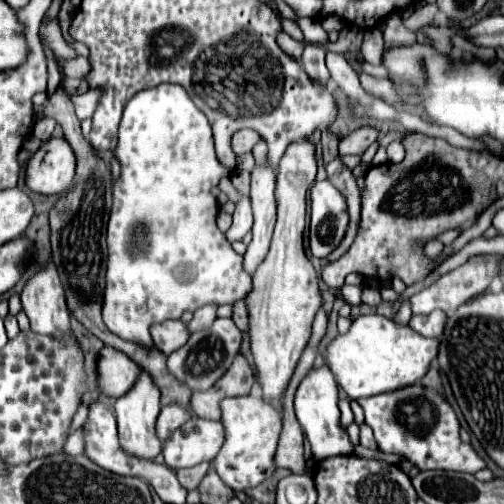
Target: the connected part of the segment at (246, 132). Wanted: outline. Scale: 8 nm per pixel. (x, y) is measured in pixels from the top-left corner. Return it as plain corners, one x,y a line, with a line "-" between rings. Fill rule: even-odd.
240,129
232,135
232,149
236,155
242,155
242,153
248,153
252,151
252,147
260,141
260,135
252,129

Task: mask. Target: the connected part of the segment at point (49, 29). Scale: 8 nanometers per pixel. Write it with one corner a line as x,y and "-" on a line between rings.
50,21
48,25
42,25
40,35
44,37
46,45
56,53
56,57
66,57
66,59
74,59
74,57
78,57
76,51
64,41
58,21

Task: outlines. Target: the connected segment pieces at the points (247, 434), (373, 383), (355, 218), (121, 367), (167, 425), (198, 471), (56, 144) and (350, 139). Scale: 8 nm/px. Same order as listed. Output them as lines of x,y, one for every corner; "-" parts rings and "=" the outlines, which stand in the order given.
252,395
222,399
220,409
222,409
220,423
224,425
226,439
222,449
212,461
214,469
234,493
252,489
274,473
274,451
282,429
280,413
276,413
276,409
272,409
272,405
268,405
266,401
260,401
258,397
=
370,313
354,319
346,333
336,335
328,343
326,367
336,377
340,389
356,401
420,381
436,357
436,349
438,339
420,337
410,327
398,327
392,319
=
332,159
328,165
326,165
326,173
328,173
328,181
340,189
340,193
344,193
344,199
346,199
346,205
348,205
348,215
350,215
350,223
348,223
348,231
342,239
342,243
338,245
336,251
332,251
326,259
328,263
340,259
352,245
354,237
356,237
356,231
358,231
358,223
360,223
360,191
358,191
358,185
356,185
356,179
354,175
342,165
340,159
=
104,347
98,357
98,383
100,391
108,397
122,397
140,379
140,367
124,353
112,347
=
176,403
174,405
166,405
166,407
162,407
162,411
158,415
156,433
164,441
164,437
168,437
168,433
176,431
180,425
184,425
190,419
192,419
192,411
184,409
182,405
176,405
=
200,463
200,465
192,467
192,469
180,469
180,471
176,471
176,477
178,477
178,481
180,481
180,485
182,485
184,489
192,491
192,489
198,487
198,483
200,483
202,477
206,475
208,467
210,467
208,463
=
50,139
42,143
38,153
30,157
26,169
26,185
42,195
60,195
72,187
76,175
76,155
66,139
=
360,127
356,131
352,131
348,137
344,137
338,145
340,157
346,155
362,155
378,137
378,131
372,127

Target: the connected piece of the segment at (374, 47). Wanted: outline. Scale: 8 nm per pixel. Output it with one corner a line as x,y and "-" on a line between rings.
378,27
376,29
368,29
364,33
364,41
362,41
364,61
368,61
372,65
378,65
380,63
380,57
382,57
382,47
384,47
382,31

